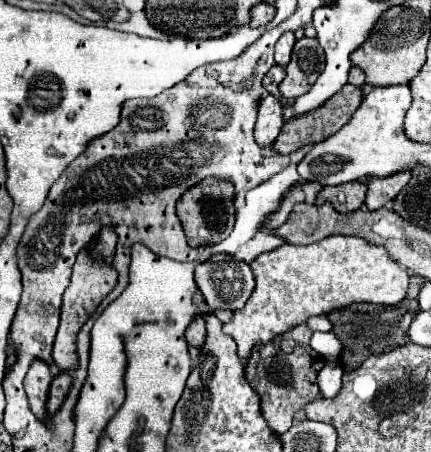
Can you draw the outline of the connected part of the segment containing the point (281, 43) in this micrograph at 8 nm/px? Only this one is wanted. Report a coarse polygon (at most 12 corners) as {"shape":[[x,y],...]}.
{"shape":[[291,31],[277,41],[275,61],[289,65],[295,35]]}

